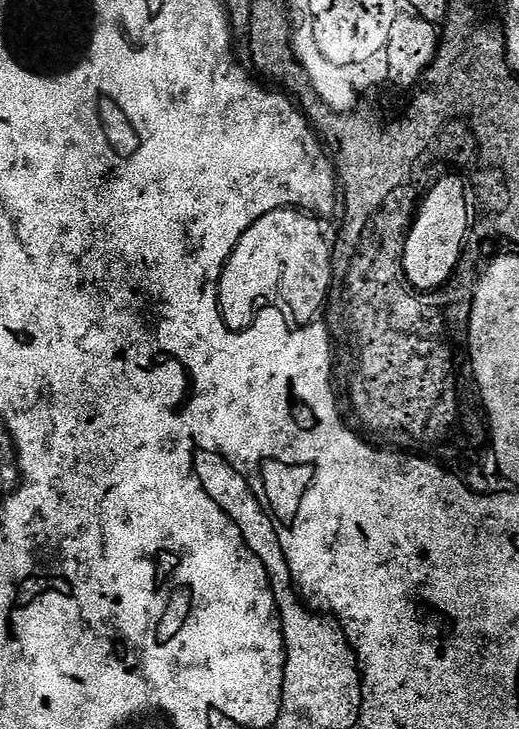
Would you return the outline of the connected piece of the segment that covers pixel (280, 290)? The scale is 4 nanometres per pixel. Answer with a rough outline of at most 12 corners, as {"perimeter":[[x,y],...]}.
{"perimeter":[[271,204],[224,267],[235,328],[328,292],[341,226]]}

